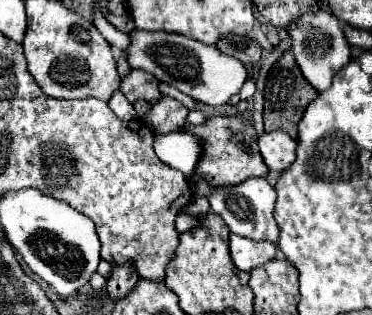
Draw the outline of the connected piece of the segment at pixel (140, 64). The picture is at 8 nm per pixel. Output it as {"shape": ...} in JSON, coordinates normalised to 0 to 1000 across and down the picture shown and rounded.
{"shape":[[[349,98],[349,149],[333,162],[333,175],[355,219],[409,232],[425,257],[473,276],[478,289],[554,333],[613,327],[618,308],[645,289],[667,238],[640,187],[602,175],[581,149],[532,137],[495,111],[446,111],[441,98]]]}

